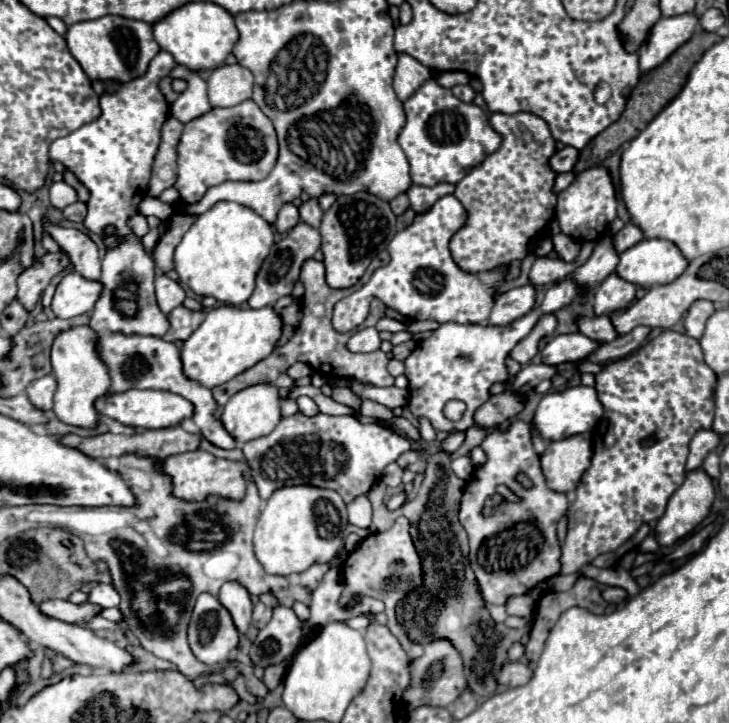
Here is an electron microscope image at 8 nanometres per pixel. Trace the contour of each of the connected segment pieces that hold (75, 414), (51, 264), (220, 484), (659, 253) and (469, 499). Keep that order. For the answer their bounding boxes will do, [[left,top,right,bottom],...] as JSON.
[[52,326,110,428],[16,252,70,312],[164,452,248,500],[616,240,688,288],[458,420,568,604]]

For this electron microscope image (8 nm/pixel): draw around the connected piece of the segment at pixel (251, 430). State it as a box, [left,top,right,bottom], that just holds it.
[220,384,280,444]

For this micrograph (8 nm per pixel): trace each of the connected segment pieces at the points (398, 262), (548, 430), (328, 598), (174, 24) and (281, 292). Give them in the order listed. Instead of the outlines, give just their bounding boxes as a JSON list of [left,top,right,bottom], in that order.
[[334,196,504,332],[532,386,604,440],[301,570,350,643],[154,2,238,70],[248,222,320,308]]

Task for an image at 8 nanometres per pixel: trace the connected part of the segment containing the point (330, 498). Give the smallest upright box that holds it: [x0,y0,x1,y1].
[254,486,348,576]

